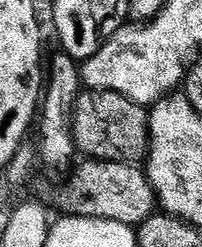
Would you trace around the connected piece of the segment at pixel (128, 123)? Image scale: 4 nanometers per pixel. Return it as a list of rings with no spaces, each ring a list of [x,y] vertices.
[[[81,91],[73,110],[73,141],[77,153],[90,160],[143,165],[148,158],[149,109],[113,92]]]

